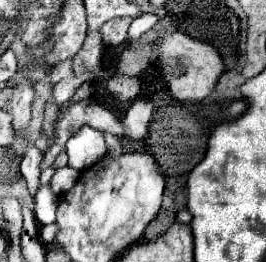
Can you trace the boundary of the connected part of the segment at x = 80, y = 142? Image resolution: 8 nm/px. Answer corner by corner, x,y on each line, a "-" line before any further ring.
81,126
69,140
67,140
67,156
69,166
77,172
91,168
97,164
99,154
105,154
105,140
103,134
91,126

